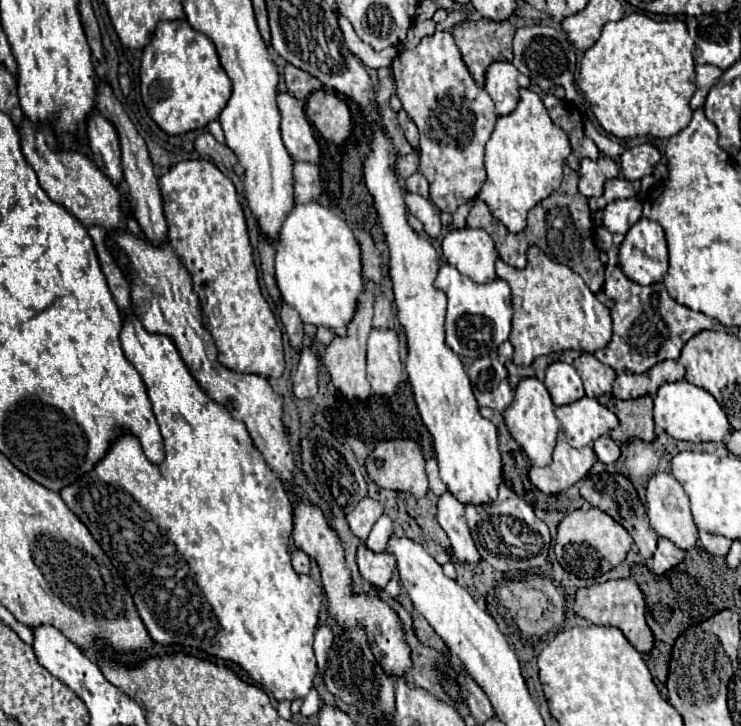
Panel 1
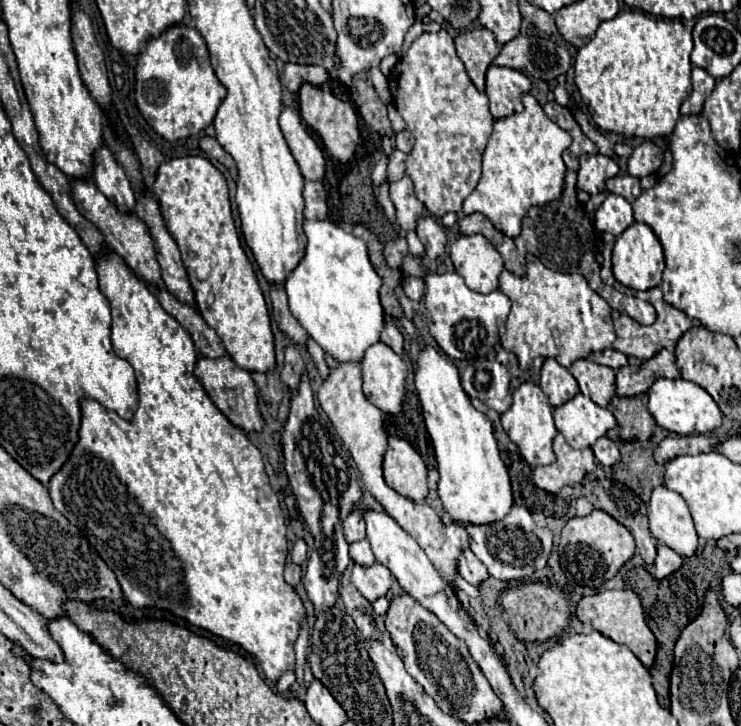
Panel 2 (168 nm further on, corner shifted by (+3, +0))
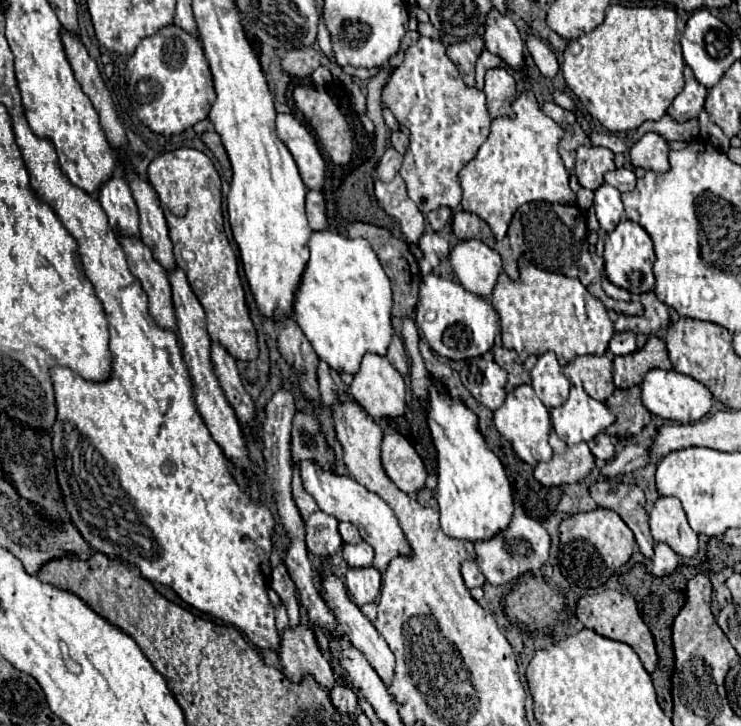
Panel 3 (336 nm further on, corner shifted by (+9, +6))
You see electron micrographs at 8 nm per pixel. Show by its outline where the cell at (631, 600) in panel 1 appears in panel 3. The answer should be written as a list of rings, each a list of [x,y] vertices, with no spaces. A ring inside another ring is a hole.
[[[603,591],[599,595],[585,595],[579,599],[577,603],[577,619],[587,627],[593,629],[595,633],[613,639],[613,641],[621,641],[627,643],[629,647],[633,647],[633,651],[639,655],[643,667],[647,673],[653,673],[657,667],[657,651],[655,651],[655,643],[653,643],[653,635],[649,631],[649,627],[643,623],[637,603],[629,593],[619,593],[619,591]]]

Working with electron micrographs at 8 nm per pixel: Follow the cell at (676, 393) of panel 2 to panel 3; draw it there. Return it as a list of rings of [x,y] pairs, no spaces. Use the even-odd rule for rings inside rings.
[[[651,369],[643,383],[641,383],[641,397],[643,397],[643,405],[653,413],[659,415],[661,419],[671,419],[671,421],[679,421],[679,423],[691,423],[691,421],[699,421],[701,417],[705,417],[711,411],[713,405],[713,395],[711,391],[701,385],[699,381],[695,381],[689,375],[677,373],[677,371],[663,371],[663,369]]]

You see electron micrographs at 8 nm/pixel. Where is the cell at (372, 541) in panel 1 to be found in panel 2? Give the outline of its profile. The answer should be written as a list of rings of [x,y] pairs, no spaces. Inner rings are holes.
[[[367,539],[351,543],[349,553],[351,553],[351,559],[359,565],[373,565],[375,563],[375,557],[373,557],[373,551],[371,551],[371,545],[367,543]]]

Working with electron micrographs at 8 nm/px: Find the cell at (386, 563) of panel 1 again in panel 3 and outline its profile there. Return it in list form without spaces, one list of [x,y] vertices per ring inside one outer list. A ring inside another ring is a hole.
[[[375,567],[365,569],[349,569],[345,575],[345,585],[353,595],[355,603],[361,607],[365,603],[373,603],[381,589],[381,573]]]

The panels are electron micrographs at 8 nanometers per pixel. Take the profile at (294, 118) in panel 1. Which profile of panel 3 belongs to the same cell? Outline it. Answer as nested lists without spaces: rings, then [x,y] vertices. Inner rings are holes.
[[[285,113],[277,115],[275,131],[277,137],[287,145],[289,153],[293,155],[305,187],[321,191],[325,181],[325,161],[313,135],[293,115]]]

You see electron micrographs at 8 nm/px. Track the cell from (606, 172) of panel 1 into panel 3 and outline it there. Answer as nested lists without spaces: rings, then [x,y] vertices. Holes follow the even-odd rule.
[[[579,147],[577,149],[577,163],[575,175],[585,189],[599,189],[603,185],[603,173],[613,171],[613,151],[605,147]]]

